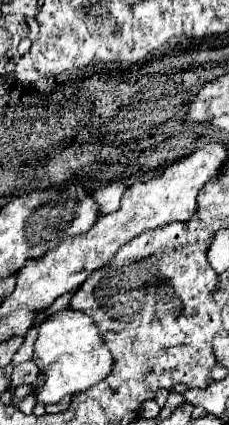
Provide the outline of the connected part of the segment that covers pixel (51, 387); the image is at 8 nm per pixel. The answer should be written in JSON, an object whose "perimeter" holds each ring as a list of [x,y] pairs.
{"perimeter":[[[73,309],[59,311],[57,315],[51,315],[47,321],[43,321],[37,331],[39,335],[33,345],[33,361],[41,361],[43,365],[41,383],[33,389],[37,403],[57,403],[65,395],[81,393],[89,389],[89,385],[95,385],[107,377],[113,357],[109,349],[105,349],[99,329],[85,313]]]}

